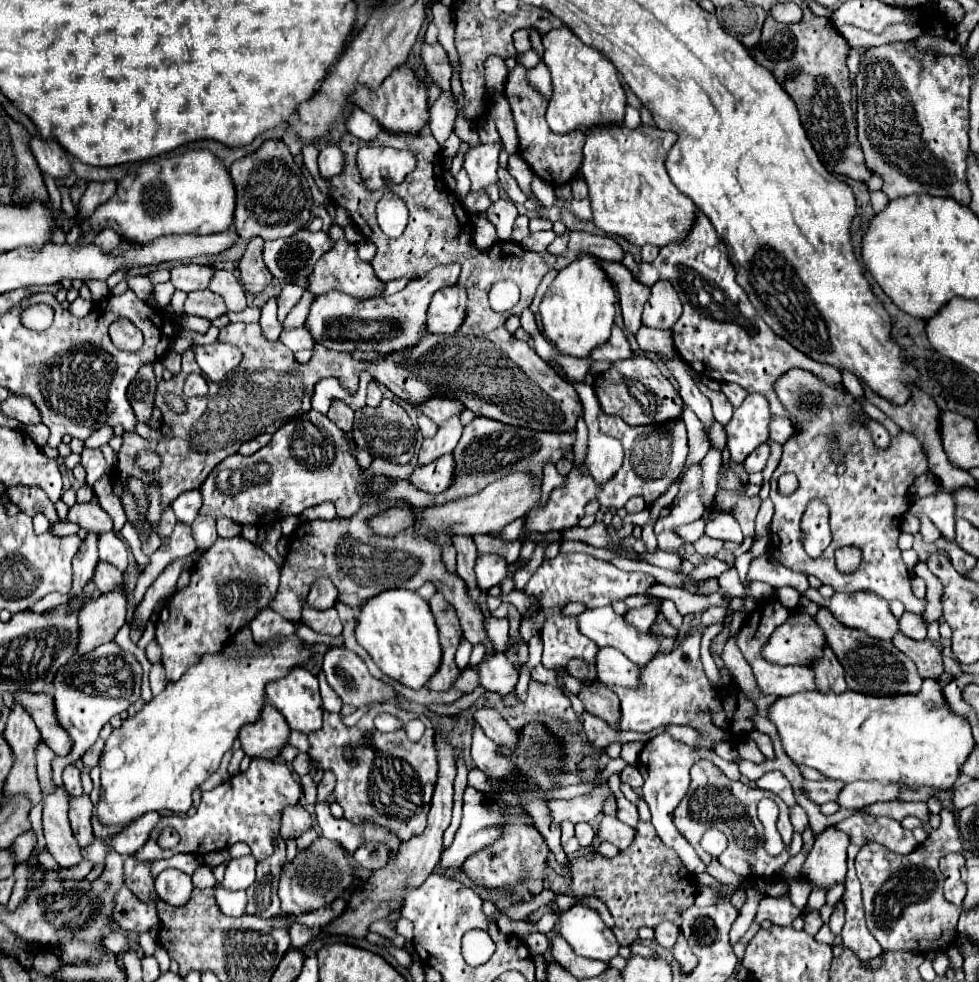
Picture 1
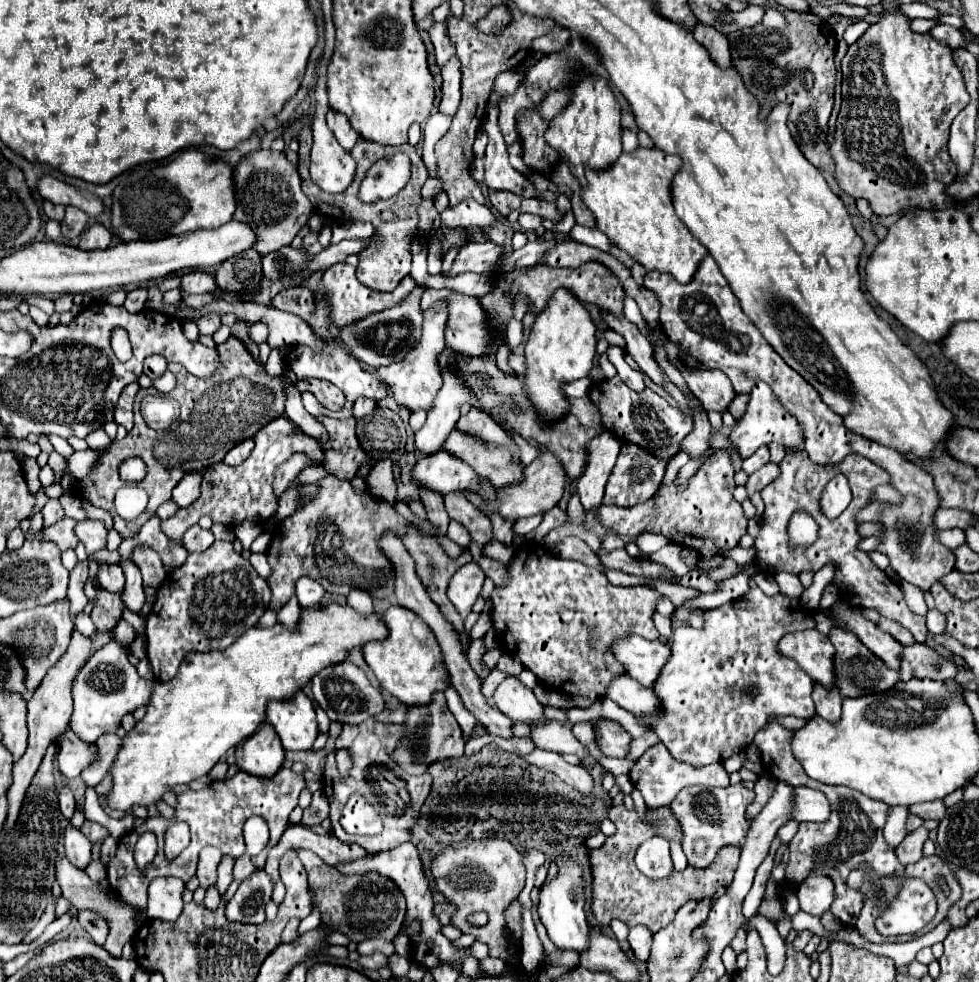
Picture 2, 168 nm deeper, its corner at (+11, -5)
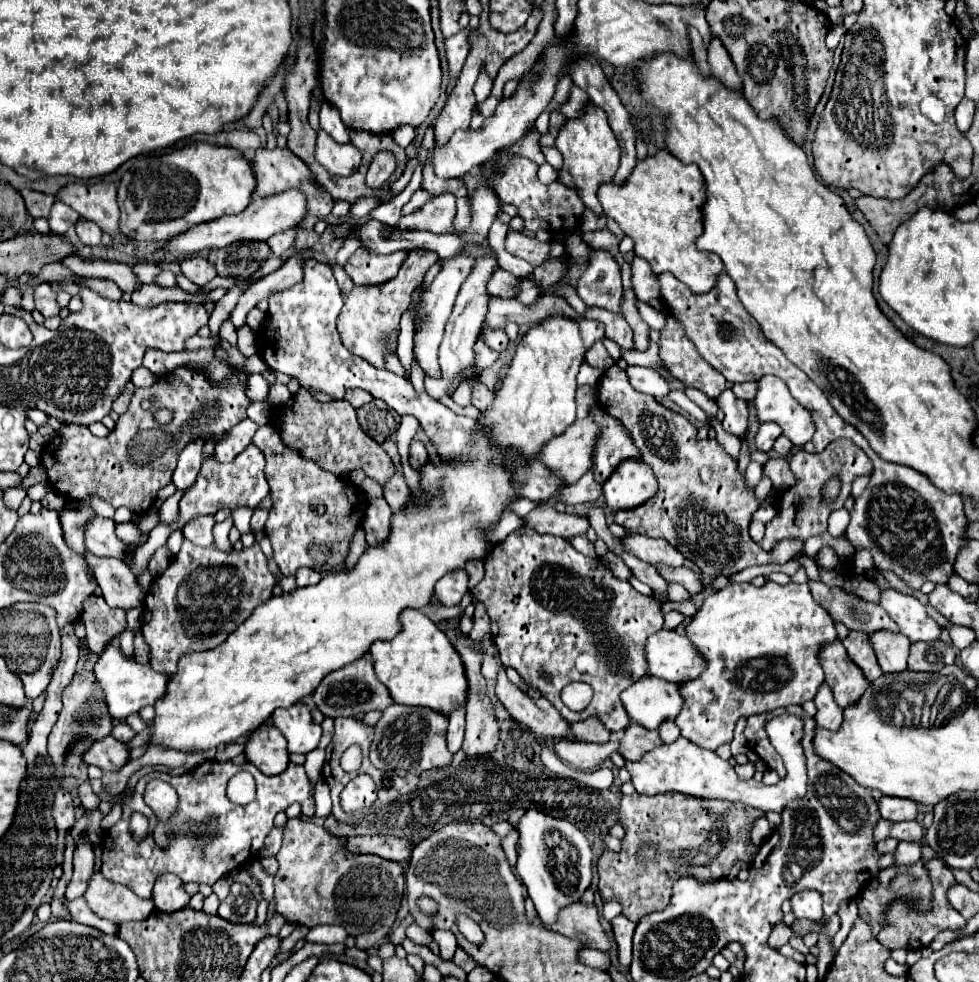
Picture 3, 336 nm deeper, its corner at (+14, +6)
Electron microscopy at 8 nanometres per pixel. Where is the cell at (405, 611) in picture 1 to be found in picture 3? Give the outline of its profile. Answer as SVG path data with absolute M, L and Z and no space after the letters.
M402 610L400 622L402 630L396 638L386 642L376 640L370 646L378 680L390 690L390 696L398 704L428 706L436 712L450 714L452 708L460 706L466 700L468 686L458 652L454 652L448 636L420 610Z

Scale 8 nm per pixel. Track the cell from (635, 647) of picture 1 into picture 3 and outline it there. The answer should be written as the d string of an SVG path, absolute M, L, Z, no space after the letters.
M660 630L646 642L646 668L650 676L668 682L682 682L696 678L704 670L704 658L684 634L676 630Z

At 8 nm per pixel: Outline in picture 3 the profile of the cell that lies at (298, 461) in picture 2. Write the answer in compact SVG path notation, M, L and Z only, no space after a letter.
M272 424L258 428L254 444L266 456L264 474L270 484L274 506L270 508L264 532L274 548L274 560L280 566L280 572L292 576L302 566L308 566L322 576L340 572L358 528L356 522L362 522L364 518L364 492L350 482L332 476L332 472L322 470L314 460L300 456L298 450L286 446Z

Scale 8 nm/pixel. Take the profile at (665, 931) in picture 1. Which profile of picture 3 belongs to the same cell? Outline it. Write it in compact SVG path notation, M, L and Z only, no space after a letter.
M616 916L612 920L612 928L614 928L614 936L618 942L618 960L622 966L630 966L632 960L632 936L636 930L636 924L632 920L628 920L626 916Z

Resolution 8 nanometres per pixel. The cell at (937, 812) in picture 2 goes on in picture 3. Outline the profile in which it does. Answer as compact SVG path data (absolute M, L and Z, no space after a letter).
M882 796L882 800L878 802L880 806L880 814L886 820L916 820L918 816L918 802L910 800L910 798L896 798L896 796Z

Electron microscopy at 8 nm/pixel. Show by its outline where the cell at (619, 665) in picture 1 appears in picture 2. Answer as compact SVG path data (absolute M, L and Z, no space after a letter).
M629 675L615 677L607 689L607 697L635 717L655 715L659 711L659 697L641 683L635 683Z

